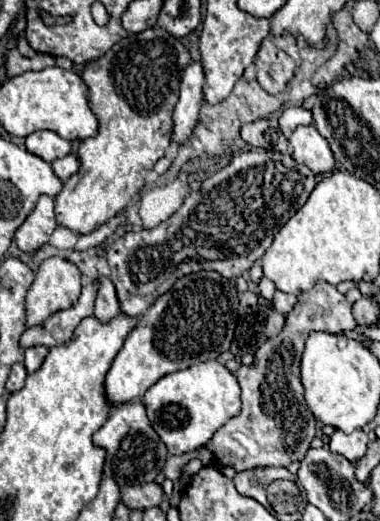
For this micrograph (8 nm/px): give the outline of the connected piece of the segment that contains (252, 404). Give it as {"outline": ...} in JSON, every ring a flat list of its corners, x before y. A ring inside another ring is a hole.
{"outline":[[317,283,311,291,301,293,297,305,291,313,287,313,285,329,277,335,265,341,255,353,253,365,241,365,235,371,235,379,241,387,241,401,243,409,235,419,229,419,207,443,209,451,217,457,221,465,233,465,235,471,245,471,253,467,287,467,293,461,301,461,311,447,311,441,315,437,315,417,311,415,305,399,303,399,303,387,299,379,299,363,301,353,305,347,307,337,311,331,353,331,357,327,351,305,345,299,343,293,337,291,331,283],[237,435,243,435,251,439,251,445,255,441,257,455,249,455,249,451,235,439]]}

